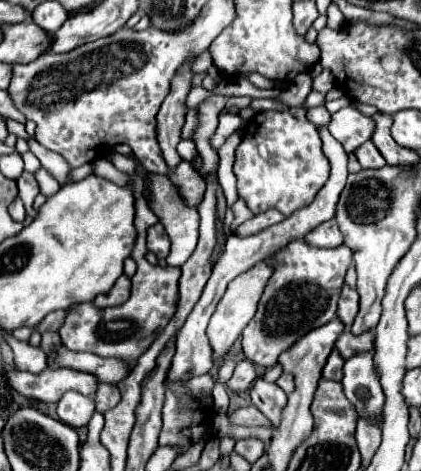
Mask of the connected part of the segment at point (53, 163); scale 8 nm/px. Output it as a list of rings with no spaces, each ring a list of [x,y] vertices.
[[[27,139],[27,143],[29,143],[31,153],[41,161],[41,165],[63,185],[67,181],[67,175],[69,175],[67,161],[61,155],[53,153],[53,151],[47,151],[45,147],[41,147],[35,139]]]

